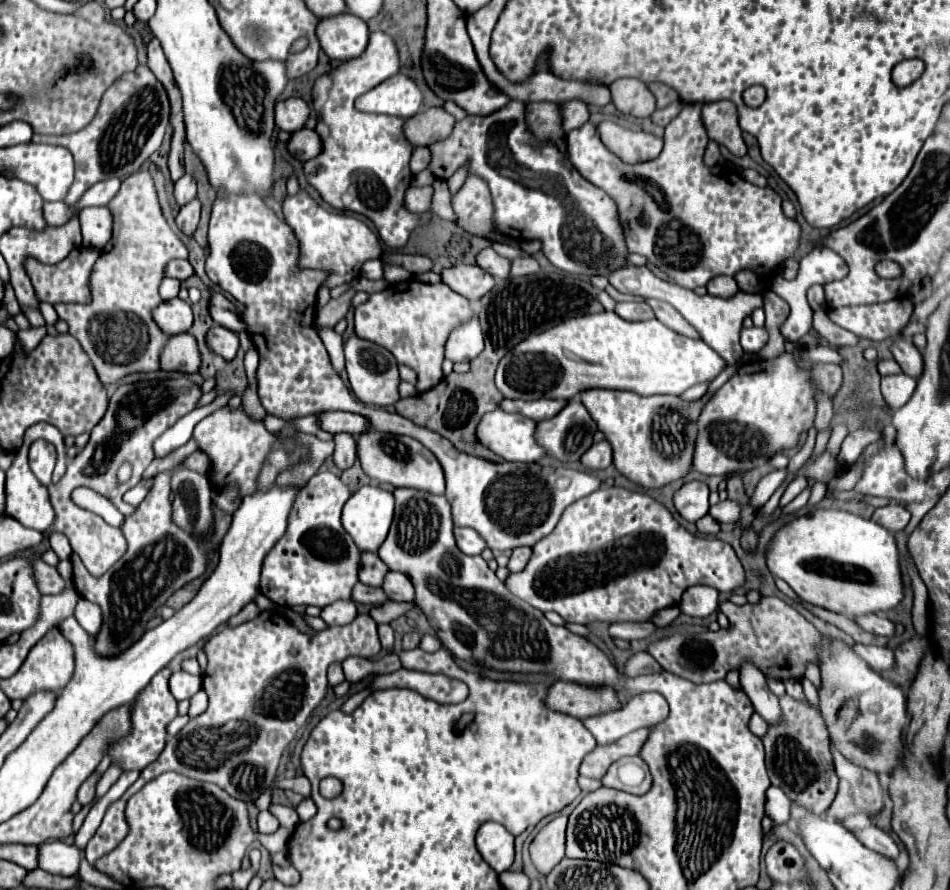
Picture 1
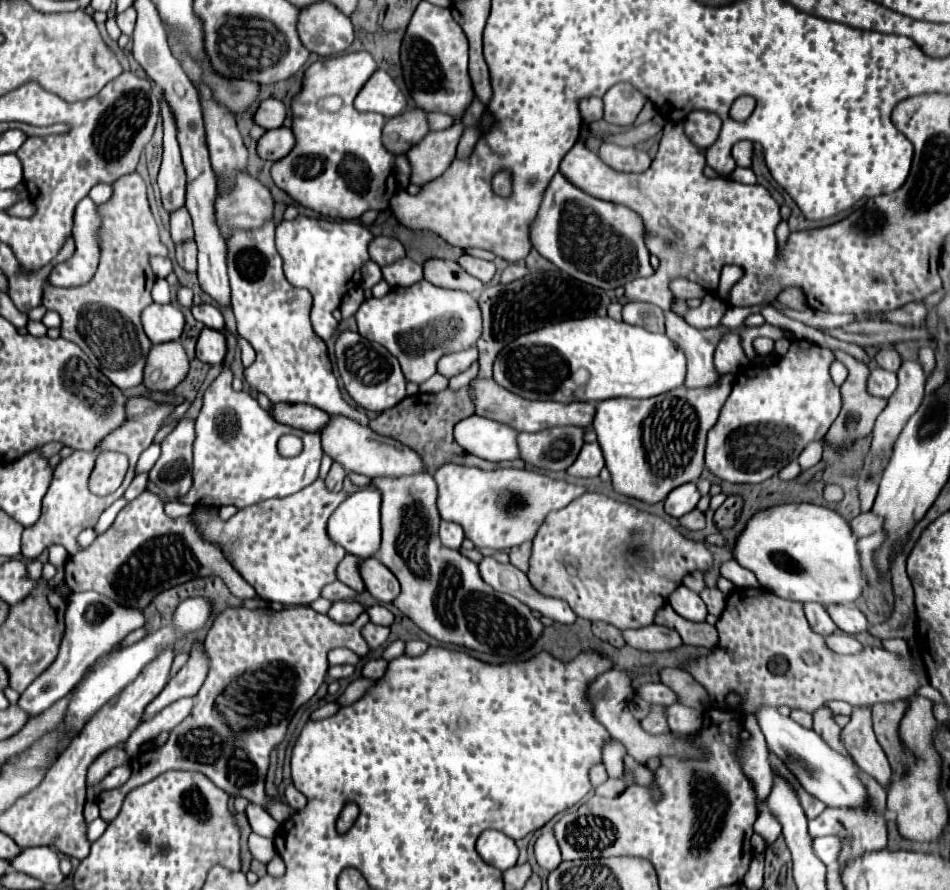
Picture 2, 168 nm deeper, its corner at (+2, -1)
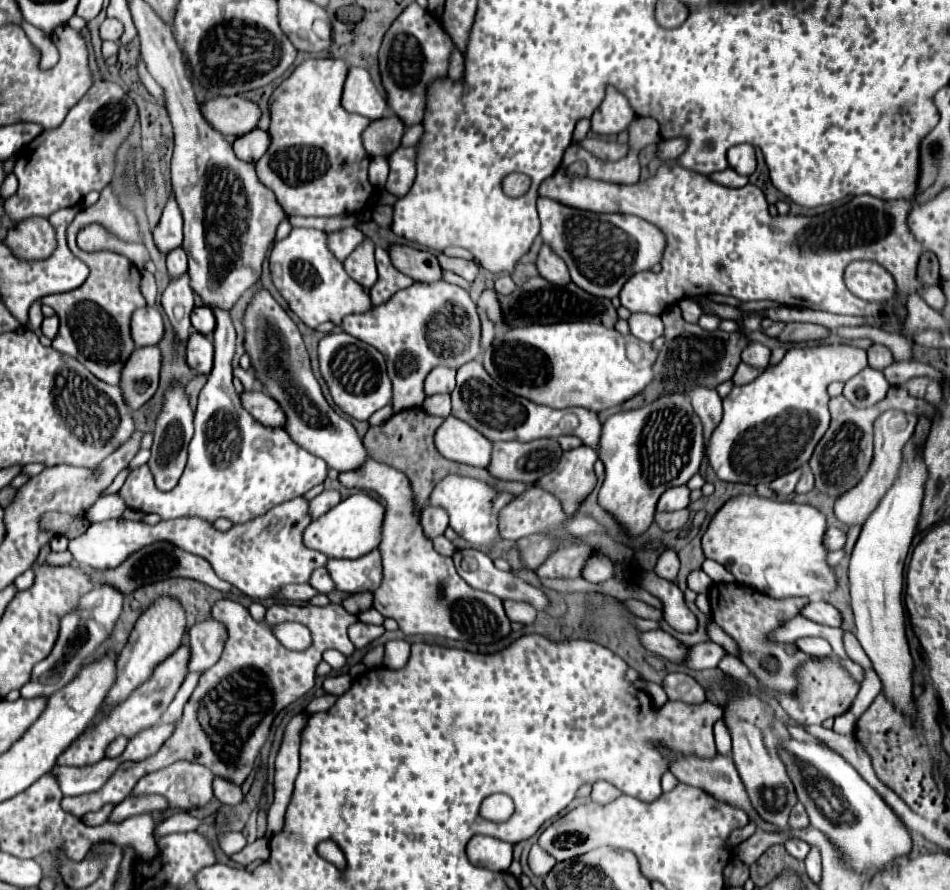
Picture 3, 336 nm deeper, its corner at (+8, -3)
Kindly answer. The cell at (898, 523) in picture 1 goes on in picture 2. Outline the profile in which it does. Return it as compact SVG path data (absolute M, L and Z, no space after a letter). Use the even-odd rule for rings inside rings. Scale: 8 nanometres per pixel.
M870 511L870 513L860 513L858 517L854 517L850 521L850 527L852 527L852 531L854 531L856 537L866 537L866 535L872 535L872 533L880 531L882 521L880 521L880 517L876 517Z

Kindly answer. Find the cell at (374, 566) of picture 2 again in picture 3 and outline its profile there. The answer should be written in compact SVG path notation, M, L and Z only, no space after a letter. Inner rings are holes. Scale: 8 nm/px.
M378 549L360 559L330 559L326 565L336 589L344 593L374 593L382 583L382 561Z

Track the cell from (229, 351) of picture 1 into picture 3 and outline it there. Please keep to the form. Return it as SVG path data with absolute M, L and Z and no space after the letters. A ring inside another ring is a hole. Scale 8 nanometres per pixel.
M192 333L188 337L188 345L186 345L188 365L192 369L196 369L198 373L208 375L212 371L212 357L214 357L214 345L212 345L212 341L206 335Z

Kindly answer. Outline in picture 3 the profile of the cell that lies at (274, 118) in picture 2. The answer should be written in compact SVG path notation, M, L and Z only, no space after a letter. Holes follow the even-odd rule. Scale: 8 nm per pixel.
M218 97L202 105L204 117L222 135L246 135L258 127L262 111L244 97Z

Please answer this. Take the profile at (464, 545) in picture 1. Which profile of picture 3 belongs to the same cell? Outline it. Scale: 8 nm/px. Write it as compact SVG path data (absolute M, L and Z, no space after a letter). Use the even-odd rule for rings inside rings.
M424 507L422 511L422 519L420 519L422 527L424 527L424 535L428 539L434 539L434 537L440 537L444 535L444 531L448 529L448 515L444 509L440 507Z

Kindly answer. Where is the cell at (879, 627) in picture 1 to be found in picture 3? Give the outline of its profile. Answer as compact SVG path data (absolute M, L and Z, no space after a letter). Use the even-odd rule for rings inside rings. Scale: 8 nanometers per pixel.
M810 601L802 609L802 615L816 621L816 623L822 623L822 625L830 625L830 627L840 627L842 625L840 611L826 601Z

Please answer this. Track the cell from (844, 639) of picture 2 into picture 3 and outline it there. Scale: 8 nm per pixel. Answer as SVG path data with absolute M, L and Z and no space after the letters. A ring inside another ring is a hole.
M804 637L804 639L798 639L796 645L808 653L808 655L816 655L816 657L830 657L834 651L830 647L830 643L826 639L820 639L820 637Z

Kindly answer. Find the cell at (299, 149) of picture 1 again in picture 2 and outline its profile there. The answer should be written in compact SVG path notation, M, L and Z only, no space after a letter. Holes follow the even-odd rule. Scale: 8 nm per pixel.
M278 127L278 129L266 131L266 133L258 139L256 153L258 153L258 157L262 157L262 159L278 161L278 159L282 159L286 153L290 153L292 145L294 145L294 135L292 135L292 131L286 129L286 127Z

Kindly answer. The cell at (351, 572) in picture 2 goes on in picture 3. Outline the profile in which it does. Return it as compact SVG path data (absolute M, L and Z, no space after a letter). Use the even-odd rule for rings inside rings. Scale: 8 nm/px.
M322 567L322 569L318 569L318 571L314 571L314 573L312 573L310 585L312 585L312 587L316 587L320 593L332 593L332 591L336 591L334 581L330 579L330 573L326 571L326 567Z

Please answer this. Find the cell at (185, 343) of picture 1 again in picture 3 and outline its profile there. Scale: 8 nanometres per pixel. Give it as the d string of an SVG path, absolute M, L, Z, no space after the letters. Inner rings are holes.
M140 347L130 355L122 371L122 393L130 409L142 407L158 389L162 353L158 347Z

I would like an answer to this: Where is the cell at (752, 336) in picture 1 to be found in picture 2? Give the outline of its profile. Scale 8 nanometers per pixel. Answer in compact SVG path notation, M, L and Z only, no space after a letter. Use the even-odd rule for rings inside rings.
M756 337L754 343L752 343L752 347L754 347L756 355L766 357L766 355L770 355L774 351L774 341L768 339L768 337Z

